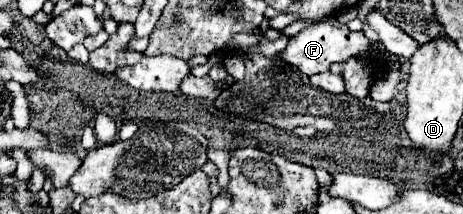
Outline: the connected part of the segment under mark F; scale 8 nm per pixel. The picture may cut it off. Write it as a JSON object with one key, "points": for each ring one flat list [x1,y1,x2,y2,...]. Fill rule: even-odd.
{"points":[[328,18,320,24,300,30,296,36,292,36,278,58,288,62,290,66,296,66,300,72,312,76,316,72,326,72,330,68,330,64,334,64,334,62,346,62,350,56,372,54,372,52,374,52,374,46,372,46,372,42,368,42,364,32,350,32,348,26,340,24,334,18]]}

